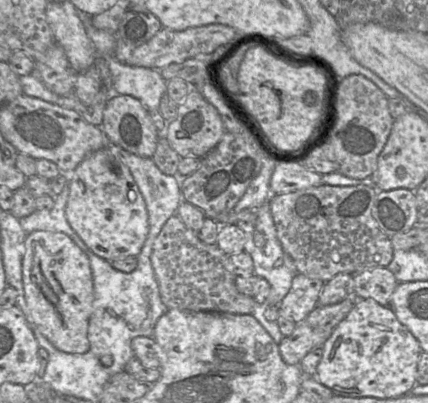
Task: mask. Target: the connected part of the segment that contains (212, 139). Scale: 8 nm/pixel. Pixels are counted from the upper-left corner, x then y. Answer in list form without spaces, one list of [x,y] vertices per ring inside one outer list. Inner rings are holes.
[[[191,87],[177,109],[176,118],[168,123],[165,130],[166,139],[181,158],[203,158],[216,147],[226,132],[221,116],[216,108],[204,99],[197,87]]]

